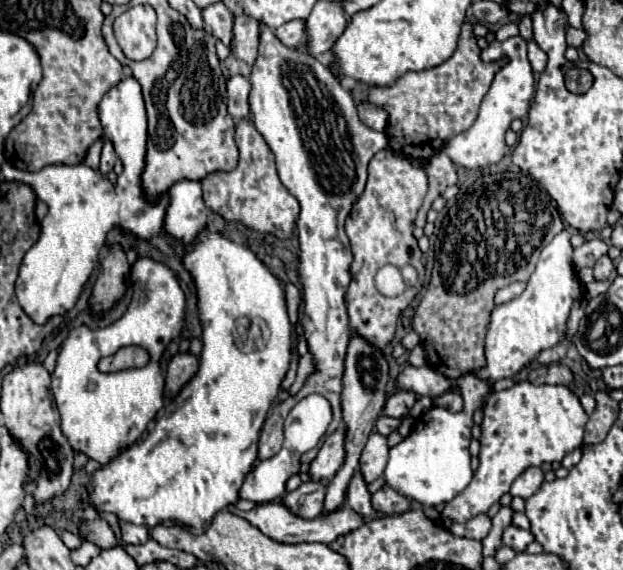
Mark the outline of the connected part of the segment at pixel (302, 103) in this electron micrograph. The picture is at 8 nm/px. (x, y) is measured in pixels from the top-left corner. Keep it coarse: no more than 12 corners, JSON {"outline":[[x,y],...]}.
{"outline":[[259,21],[257,131],[299,201],[313,373],[277,403],[259,459],[307,393],[333,409],[349,343],[345,217],[387,137],[309,53]]}

